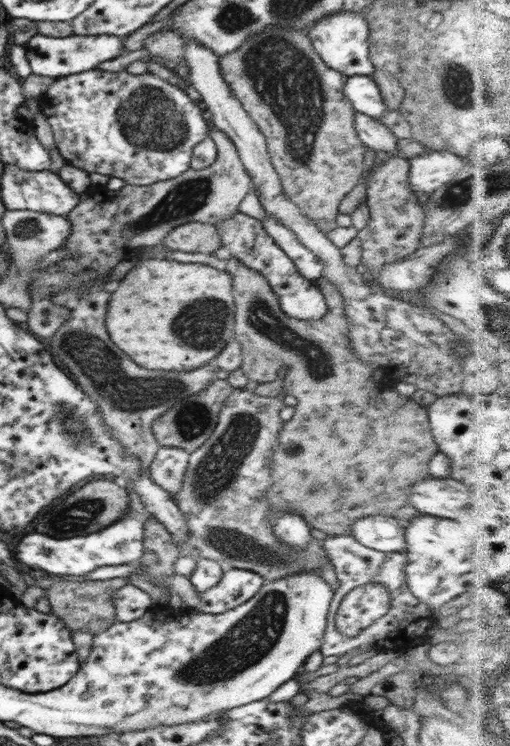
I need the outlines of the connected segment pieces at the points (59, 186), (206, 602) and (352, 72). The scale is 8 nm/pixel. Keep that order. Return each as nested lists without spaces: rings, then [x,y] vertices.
[[[4,164],[1,176],[1,200],[6,210],[34,210],[66,217],[78,205],[78,194],[51,170],[20,170],[17,166]]]
[[[229,569],[212,588],[199,593],[200,611],[205,614],[223,614],[245,604],[258,594],[264,585],[260,574],[250,570]]]
[[[335,12],[317,20],[306,35],[328,68],[344,74],[347,78],[372,77],[376,67],[370,58],[370,32],[366,16],[362,12]]]

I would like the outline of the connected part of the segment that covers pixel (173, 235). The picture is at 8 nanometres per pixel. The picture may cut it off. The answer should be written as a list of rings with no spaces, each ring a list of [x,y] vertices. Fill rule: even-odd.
[[[198,221],[175,226],[162,240],[162,246],[182,252],[214,254],[221,245],[221,238],[214,224]]]

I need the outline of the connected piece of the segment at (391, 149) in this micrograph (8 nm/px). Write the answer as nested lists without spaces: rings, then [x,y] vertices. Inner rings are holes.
[[[361,112],[354,113],[354,129],[358,134],[358,139],[362,141],[366,147],[373,150],[388,152],[392,157],[402,157],[398,152],[396,143],[398,139],[381,121],[366,116]]]

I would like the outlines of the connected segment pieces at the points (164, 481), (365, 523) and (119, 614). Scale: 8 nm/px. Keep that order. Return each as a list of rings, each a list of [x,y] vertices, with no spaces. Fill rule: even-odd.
[[[159,447],[151,462],[151,479],[167,490],[172,498],[181,490],[181,484],[188,466],[189,453],[178,447]]]
[[[381,514],[359,518],[352,526],[352,536],[357,542],[380,553],[404,552],[404,532],[404,523]]]
[[[130,582],[118,589],[114,594],[117,622],[133,622],[146,614],[153,607],[150,595]]]

